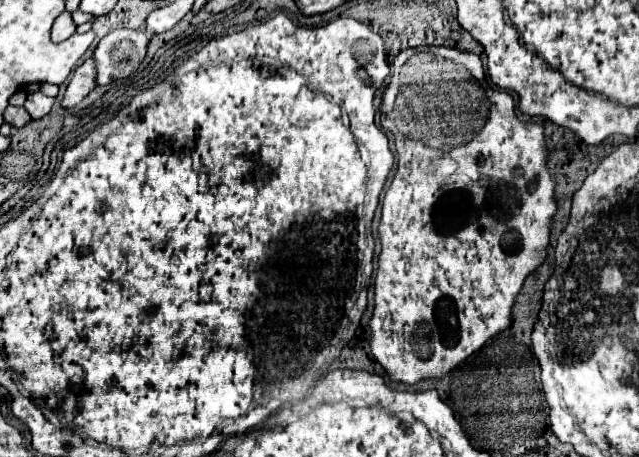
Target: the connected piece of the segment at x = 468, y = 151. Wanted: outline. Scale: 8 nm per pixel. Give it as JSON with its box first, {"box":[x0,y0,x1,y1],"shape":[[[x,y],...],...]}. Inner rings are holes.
{"box":[369,47,557,385],"shape":[[[415,47],[415,49],[401,51],[395,59],[389,60],[385,53],[385,59],[389,63],[389,75],[383,85],[375,91],[373,105],[375,116],[377,112],[381,111],[381,125],[385,127],[381,126],[381,128],[391,132],[385,133],[385,135],[387,135],[389,149],[393,153],[395,163],[379,196],[378,206],[383,207],[383,215],[381,215],[381,223],[379,223],[379,237],[381,237],[383,251],[379,255],[379,269],[375,270],[373,266],[374,271],[371,275],[375,279],[375,295],[373,317],[369,321],[369,327],[371,327],[369,345],[371,345],[371,353],[385,367],[385,371],[391,375],[393,381],[413,385],[425,377],[441,377],[441,375],[449,373],[463,359],[467,359],[471,353],[475,353],[487,339],[491,339],[493,335],[497,335],[499,331],[503,331],[511,325],[511,315],[507,315],[507,307],[513,307],[525,277],[545,261],[545,255],[547,255],[545,249],[549,245],[549,227],[553,223],[557,205],[555,205],[555,195],[553,195],[555,183],[553,183],[553,179],[547,171],[547,163],[545,163],[549,151],[545,147],[543,127],[535,125],[535,123],[523,123],[515,117],[513,97],[505,91],[497,91],[497,89],[489,87],[489,83],[483,77],[481,59],[477,55],[465,53],[465,51],[459,51],[453,47]],[[375,101],[381,101],[381,109],[375,108]],[[463,197],[467,197],[467,201],[469,201],[467,209],[465,209]]]}

